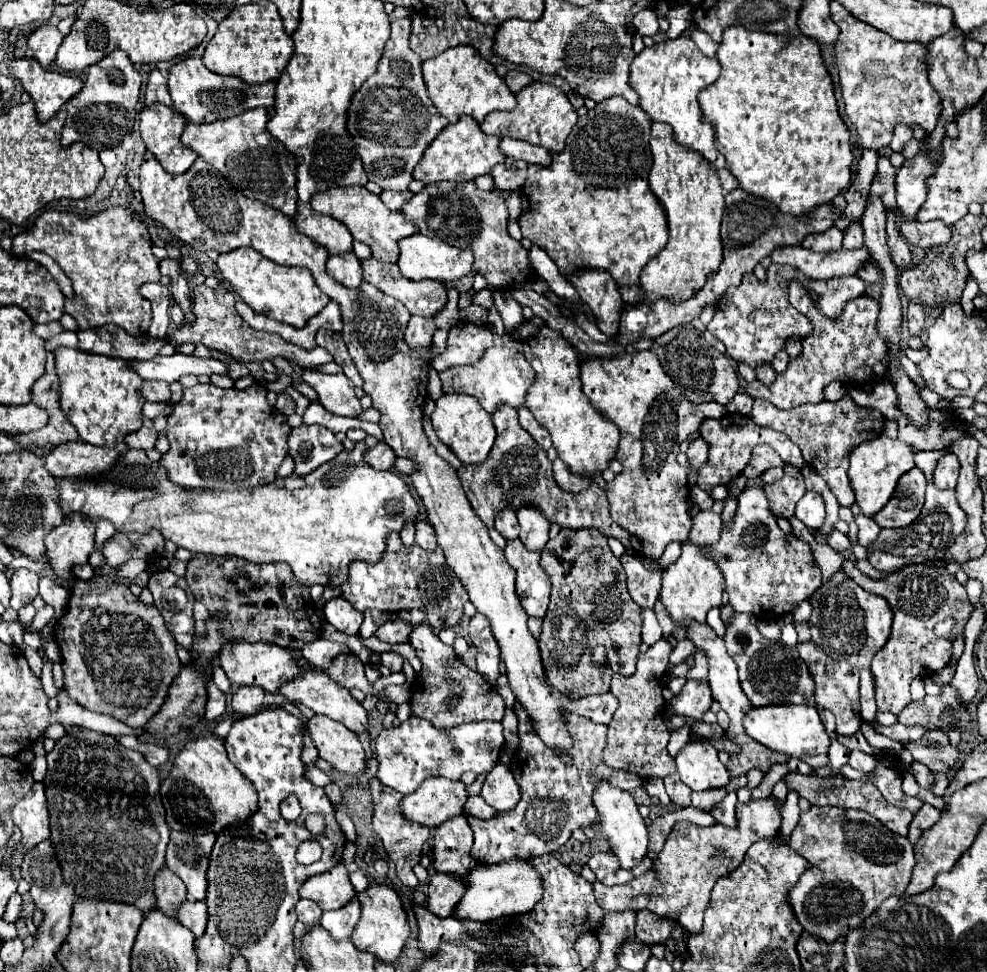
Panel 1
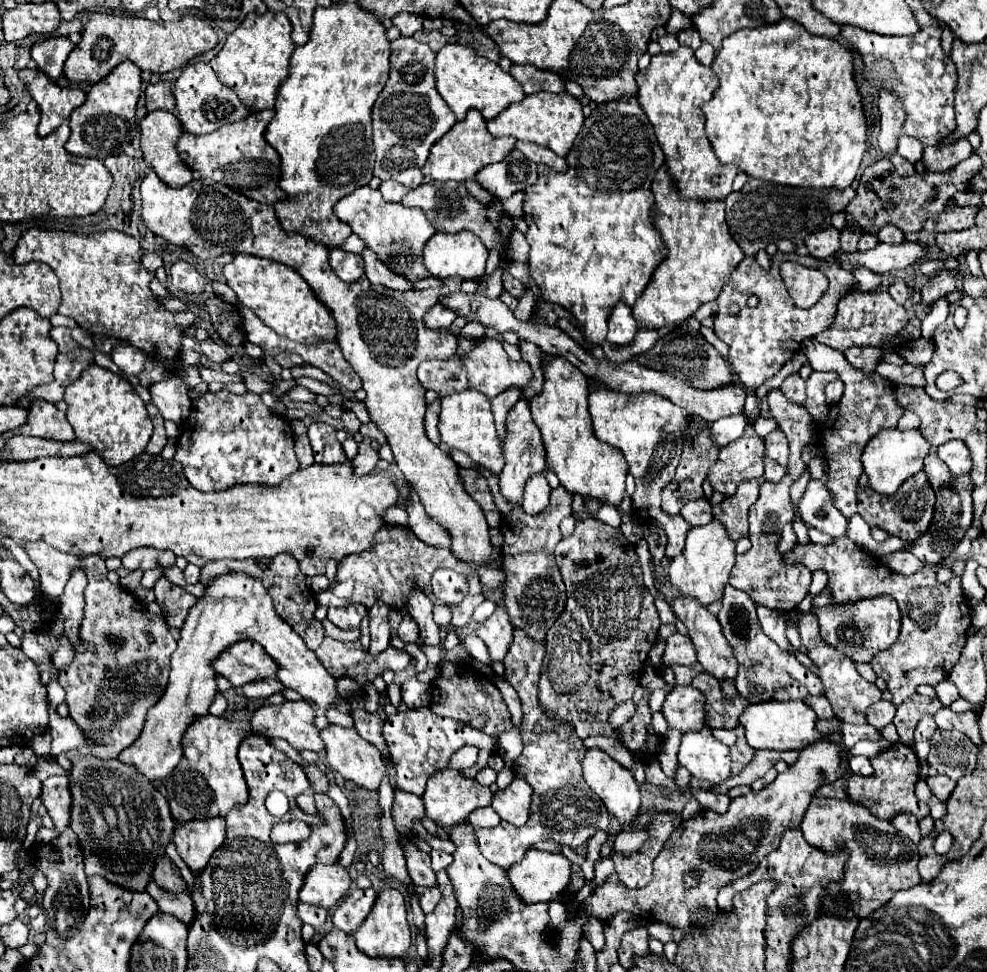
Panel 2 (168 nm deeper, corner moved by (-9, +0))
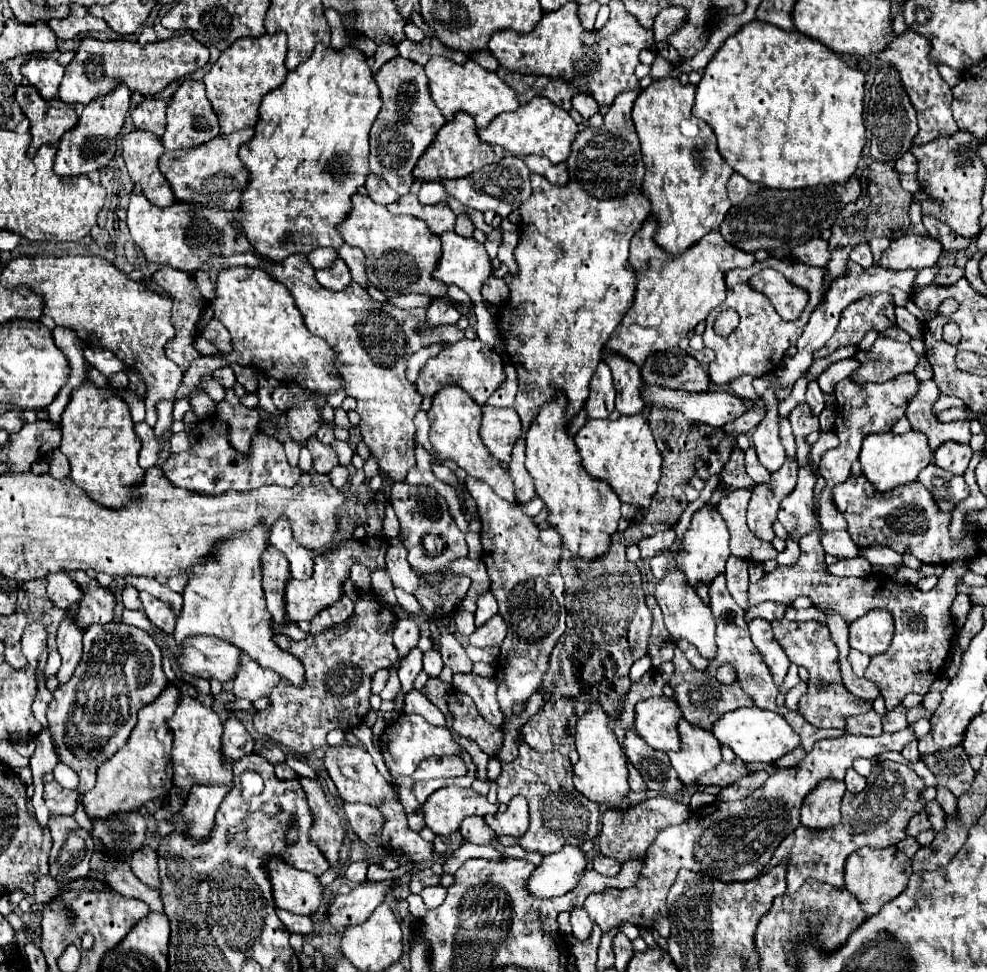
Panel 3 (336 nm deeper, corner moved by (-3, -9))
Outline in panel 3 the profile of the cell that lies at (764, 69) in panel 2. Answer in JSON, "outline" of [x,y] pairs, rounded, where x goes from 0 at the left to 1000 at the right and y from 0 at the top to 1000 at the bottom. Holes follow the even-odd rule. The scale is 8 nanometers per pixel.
{"outline":[[[768,20],[754,26],[746,36],[738,38],[736,44],[727,50],[723,61],[715,67],[711,75],[711,83],[705,92],[705,106],[701,110],[701,118],[715,124],[719,133],[723,135],[727,143],[727,155],[734,162],[734,166],[752,182],[756,182],[762,188],[784,192],[784,194],[815,194],[825,190],[841,190],[849,188],[855,190],[867,176],[867,170],[873,159],[873,151],[877,147],[877,131],[875,131],[875,75],[871,71],[859,69],[845,52],[841,52],[837,46],[833,46],[827,40],[821,40],[809,32],[794,32],[790,28],[784,28],[780,24],[772,24]]]}

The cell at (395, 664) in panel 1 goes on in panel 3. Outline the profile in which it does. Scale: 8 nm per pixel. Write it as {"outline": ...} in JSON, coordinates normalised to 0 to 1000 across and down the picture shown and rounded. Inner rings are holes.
{"outline":[[[365,614],[359,620],[355,639],[308,659],[298,659],[292,653],[282,653],[282,664],[296,674],[302,674],[310,686],[310,707],[298,711],[294,703],[284,701],[274,713],[276,725],[270,731],[257,734],[257,750],[263,758],[298,773],[302,779],[316,779],[320,771],[330,766],[330,756],[336,750],[357,750],[371,738],[375,729],[375,701],[381,690],[397,688],[405,676],[397,664],[397,647],[401,635],[397,627],[383,614]]]}

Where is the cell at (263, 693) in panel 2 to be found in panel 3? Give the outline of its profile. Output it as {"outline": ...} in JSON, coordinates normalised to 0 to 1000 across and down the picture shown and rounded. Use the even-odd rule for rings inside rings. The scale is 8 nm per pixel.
{"outline":[[[247,674],[245,690],[241,692],[241,699],[237,699],[235,713],[239,715],[239,719],[259,721],[259,719],[272,717],[280,705],[282,705],[282,694],[278,694],[278,690],[270,690],[261,686],[257,678]]]}

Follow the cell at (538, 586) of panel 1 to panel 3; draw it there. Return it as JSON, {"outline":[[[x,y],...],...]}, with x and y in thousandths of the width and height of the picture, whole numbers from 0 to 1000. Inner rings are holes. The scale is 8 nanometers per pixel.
{"outline":[[[472,491],[472,501],[474,501],[476,509],[478,509],[478,511],[482,513],[482,517],[484,517],[484,530],[486,530],[486,538],[488,538],[488,548],[486,548],[486,552],[488,552],[488,565],[490,565],[488,577],[492,579],[494,592],[496,592],[496,598],[498,598],[496,608],[501,610],[505,622],[507,622],[507,633],[509,633],[509,637],[511,637],[513,643],[515,643],[515,653],[513,653],[511,662],[507,664],[507,674],[505,674],[505,692],[507,692],[509,697],[507,697],[507,703],[505,703],[505,715],[503,715],[503,717],[505,717],[505,723],[507,723],[507,729],[509,729],[511,738],[517,738],[521,723],[533,721],[537,715],[541,715],[541,713],[545,711],[545,707],[547,707],[547,703],[549,703],[549,694],[553,692],[553,682],[555,682],[557,670],[559,670],[561,662],[567,657],[567,653],[569,653],[571,647],[573,647],[573,641],[571,641],[571,637],[573,637],[573,627],[571,627],[571,598],[569,598],[569,592],[567,592],[567,587],[565,587],[567,563],[553,563],[553,561],[549,561],[549,559],[547,559],[547,544],[545,544],[545,540],[541,538],[541,532],[533,530],[523,517],[515,517],[513,513],[507,513],[507,511],[505,511],[492,497],[488,497],[486,493],[482,493],[482,491]]]}

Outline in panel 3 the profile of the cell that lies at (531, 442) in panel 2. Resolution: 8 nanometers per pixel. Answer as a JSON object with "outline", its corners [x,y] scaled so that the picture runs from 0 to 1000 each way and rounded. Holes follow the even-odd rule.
{"outline":[[[488,417],[486,450],[496,468],[501,468],[501,472],[513,485],[519,474],[519,462],[527,448],[529,448],[529,433],[521,419],[503,421],[496,417]]]}

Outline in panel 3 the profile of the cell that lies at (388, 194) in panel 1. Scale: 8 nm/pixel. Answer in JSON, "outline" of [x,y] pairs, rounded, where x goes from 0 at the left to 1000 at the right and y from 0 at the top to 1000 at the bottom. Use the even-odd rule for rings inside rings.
{"outline":[[[373,180],[371,184],[371,194],[373,194],[373,203],[379,207],[379,209],[385,209],[385,211],[395,211],[403,205],[403,201],[389,188],[385,186],[383,182],[379,180]]]}

